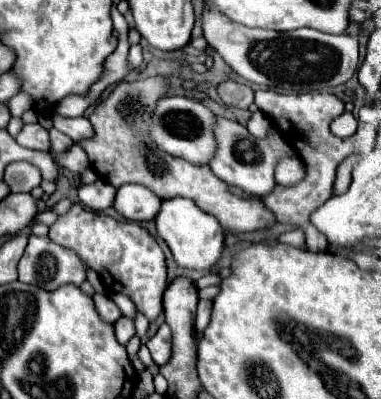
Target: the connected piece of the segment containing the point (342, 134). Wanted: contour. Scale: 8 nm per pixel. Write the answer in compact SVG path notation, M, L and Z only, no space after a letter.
M343 112L339 118L333 120L331 124L331 132L339 138L347 138L347 136L353 136L357 130L357 118L351 114L351 112Z

